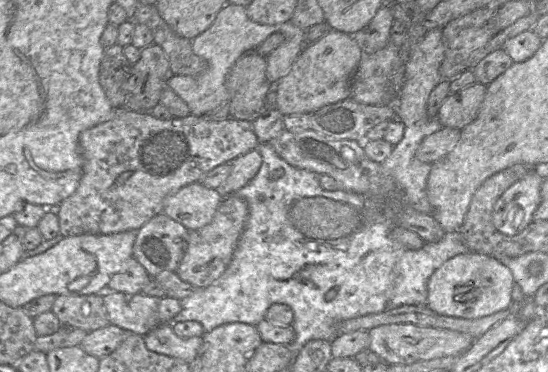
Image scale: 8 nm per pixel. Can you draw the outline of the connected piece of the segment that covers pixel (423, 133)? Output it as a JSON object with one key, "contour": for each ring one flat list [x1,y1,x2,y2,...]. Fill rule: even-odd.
{"contour":[[434,28,426,31,420,42,412,49,409,58,405,64,404,80,400,89,400,93,396,98,396,119,402,121,405,125,404,136,402,140,394,145,392,153,381,163,381,168,385,176,391,176,395,181,395,193,386,197,374,197,366,194,359,194,349,192,346,190,328,191,321,187,319,182,319,175,314,172,296,168,284,159,282,159,272,145,260,144,258,151,262,156,262,165,256,176,244,187,239,189,234,195,243,199,248,206,248,218,239,239,232,260,223,273,223,275,217,279,213,284,205,288,198,288,192,295,180,300,181,311,169,322,173,324,176,322,184,321,197,321,199,322,205,332,209,332,214,328,228,323,240,322,256,326,262,320,265,319,265,314,268,308,272,304,282,303,288,305,294,312,294,319,291,327,295,332,295,340,286,345,293,352,294,356,304,347,306,343,311,340,326,340,332,343,338,337,338,324,347,319,357,318,369,314,376,314,385,311,389,306,389,298,391,296,391,289,393,287,394,278,396,275,396,265,399,262,401,256,406,251,406,248,399,242,395,241,391,236,392,229,397,226,398,214,405,205,409,205,417,211,432,214,433,208,429,202,427,196,427,180,431,170,432,164,420,161,416,157,416,151,422,142,422,140,440,130,443,126,438,120,437,116,431,117,427,111,427,101,431,91,441,81,440,65,445,56,445,47,442,39,442,29],[276,170,282,170,282,175,276,179,271,180,269,175]]}

